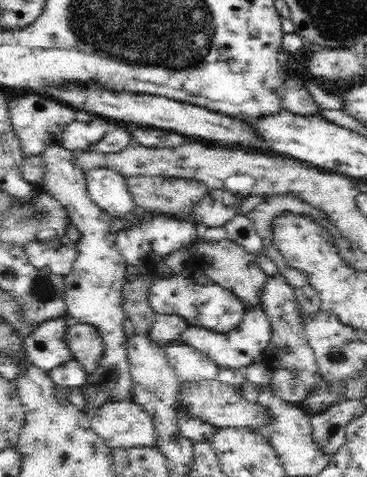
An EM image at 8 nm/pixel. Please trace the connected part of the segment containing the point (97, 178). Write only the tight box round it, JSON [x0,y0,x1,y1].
[85,167,138,215]

